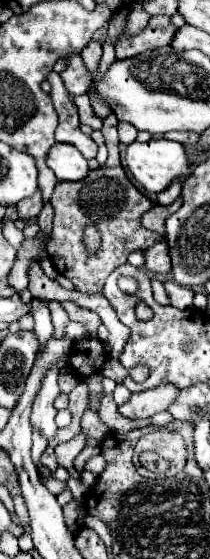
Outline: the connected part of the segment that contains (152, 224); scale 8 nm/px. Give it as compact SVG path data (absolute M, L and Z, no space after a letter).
M178 197L172 205L168 205L168 207L154 205L148 213L144 213L142 225L144 225L146 229L156 231L156 233L160 233L160 235L164 237L164 223L166 223L166 219L168 219L172 213L176 213L176 211L180 209L180 205L182 205L182 199L180 199L180 197Z

